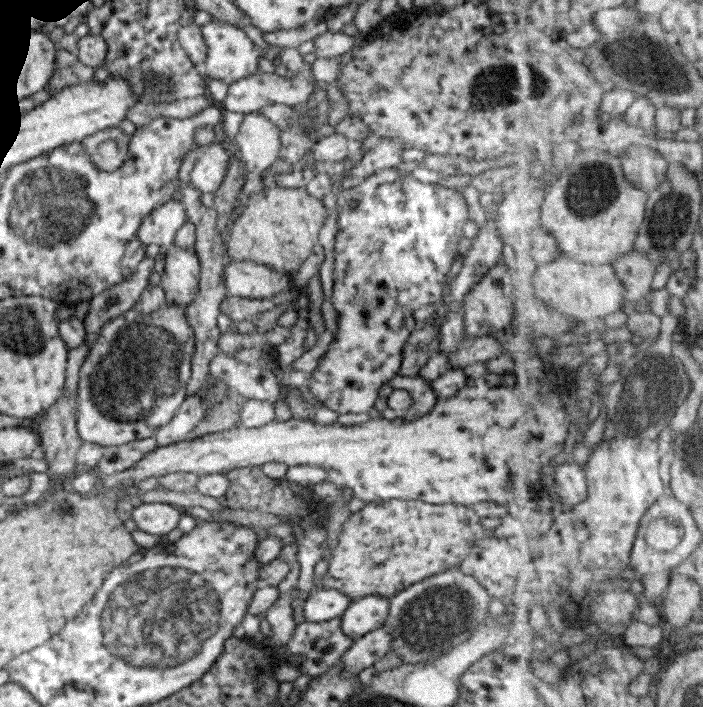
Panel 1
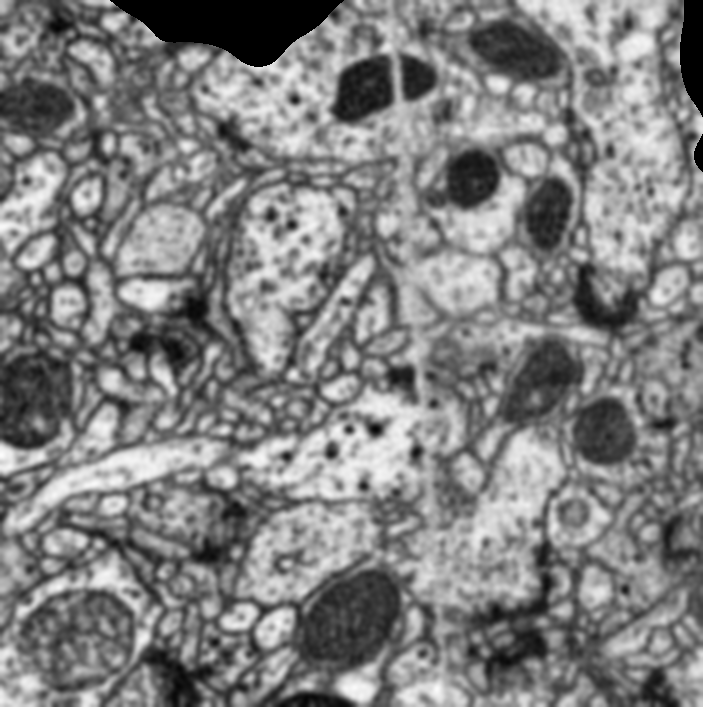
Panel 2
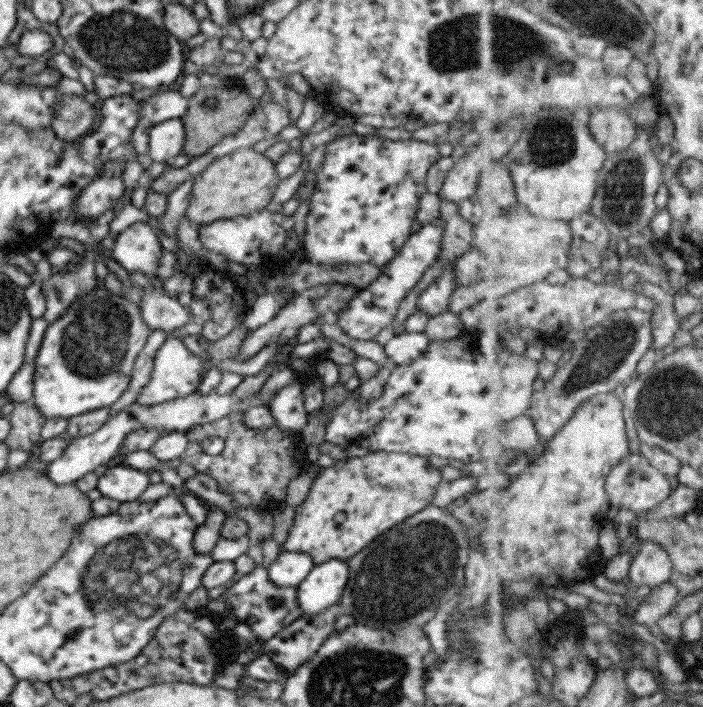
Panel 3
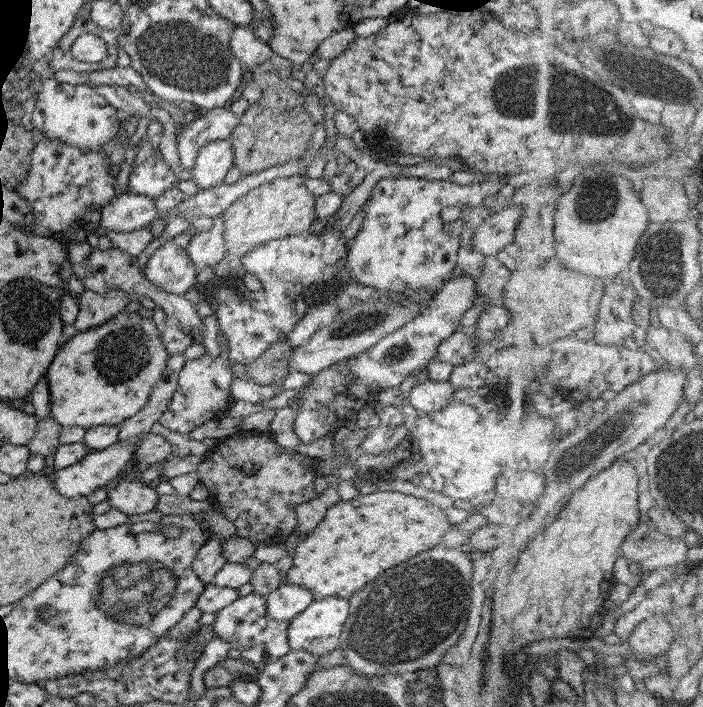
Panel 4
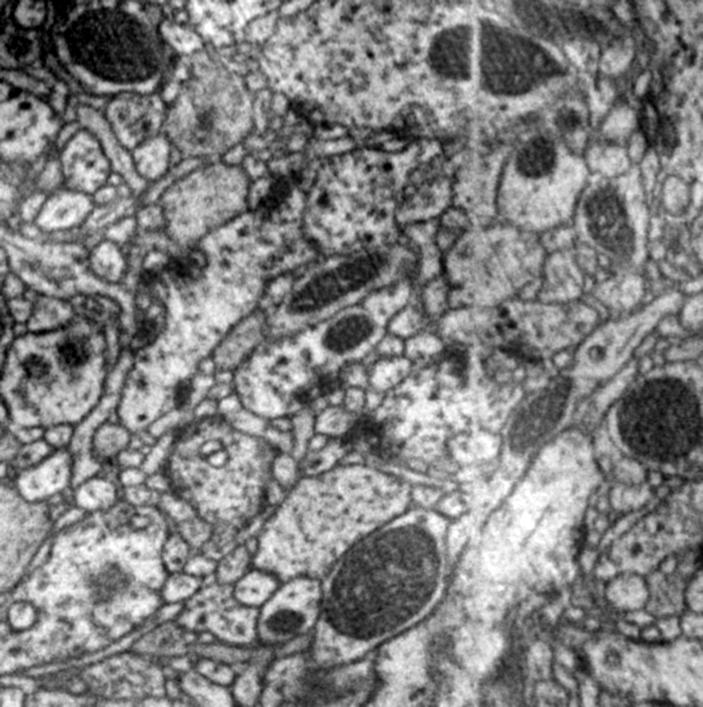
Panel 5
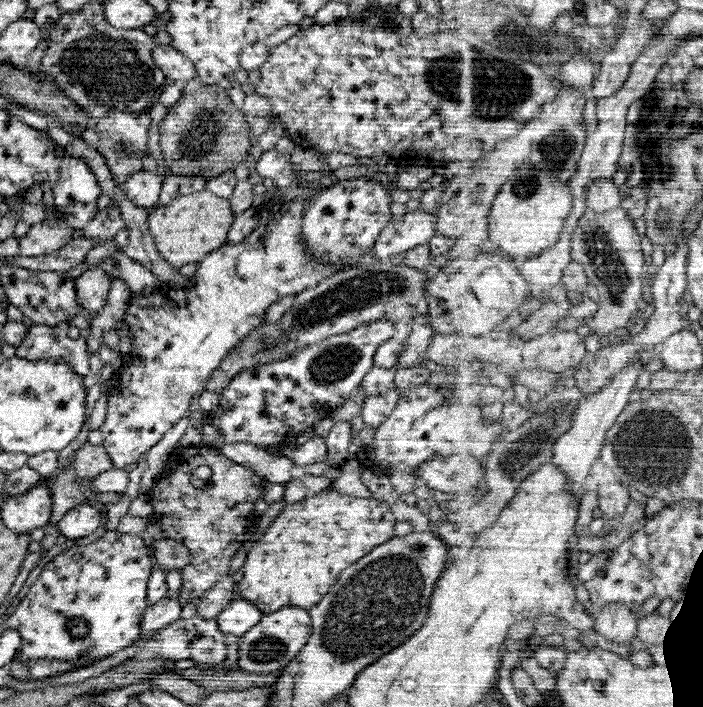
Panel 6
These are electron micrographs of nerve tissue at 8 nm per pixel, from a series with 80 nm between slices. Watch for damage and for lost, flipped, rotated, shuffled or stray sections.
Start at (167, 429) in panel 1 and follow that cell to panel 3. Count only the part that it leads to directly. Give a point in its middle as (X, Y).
(176, 374)

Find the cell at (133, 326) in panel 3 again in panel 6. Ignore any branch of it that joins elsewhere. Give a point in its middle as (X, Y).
(34, 407)

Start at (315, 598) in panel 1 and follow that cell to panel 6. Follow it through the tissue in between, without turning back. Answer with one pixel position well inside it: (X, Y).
(237, 618)

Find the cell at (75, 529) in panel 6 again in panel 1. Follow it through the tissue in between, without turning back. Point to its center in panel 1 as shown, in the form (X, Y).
(158, 519)

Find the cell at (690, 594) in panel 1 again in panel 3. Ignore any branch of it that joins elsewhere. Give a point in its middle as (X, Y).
(653, 566)

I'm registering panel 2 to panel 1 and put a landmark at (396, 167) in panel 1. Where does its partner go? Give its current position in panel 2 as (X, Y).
(277, 171)

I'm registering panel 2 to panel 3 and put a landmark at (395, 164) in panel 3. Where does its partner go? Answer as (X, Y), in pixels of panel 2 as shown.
(314, 210)

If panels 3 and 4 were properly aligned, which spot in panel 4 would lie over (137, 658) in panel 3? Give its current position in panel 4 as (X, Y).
(135, 671)

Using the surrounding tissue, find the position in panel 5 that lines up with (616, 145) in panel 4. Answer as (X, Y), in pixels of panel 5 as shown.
(553, 100)

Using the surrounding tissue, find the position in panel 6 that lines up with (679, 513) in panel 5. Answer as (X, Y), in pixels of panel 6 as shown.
(668, 540)

